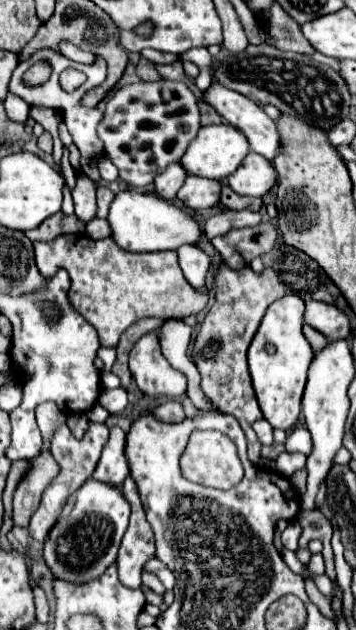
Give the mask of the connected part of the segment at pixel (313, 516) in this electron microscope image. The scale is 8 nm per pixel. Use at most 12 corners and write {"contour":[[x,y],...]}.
{"contour":[[299,511],[299,548],[323,541],[325,575],[337,585],[331,523],[319,511]]}

